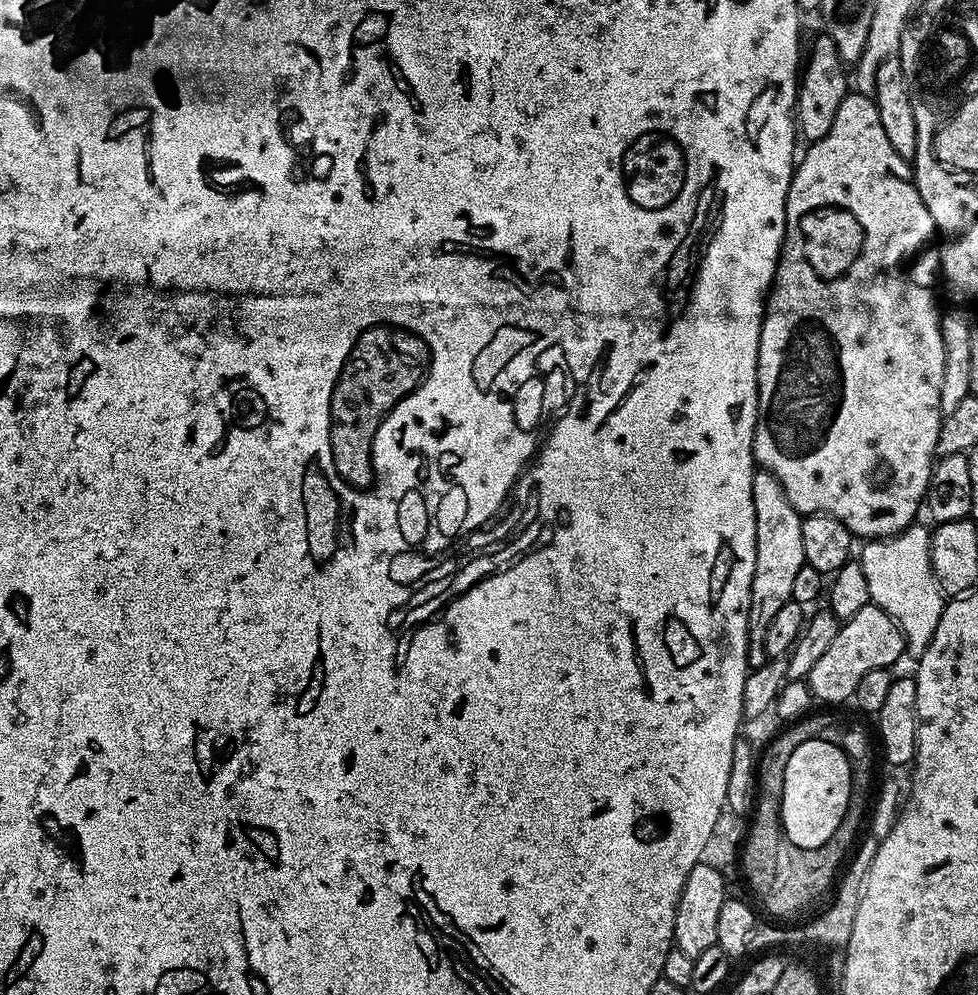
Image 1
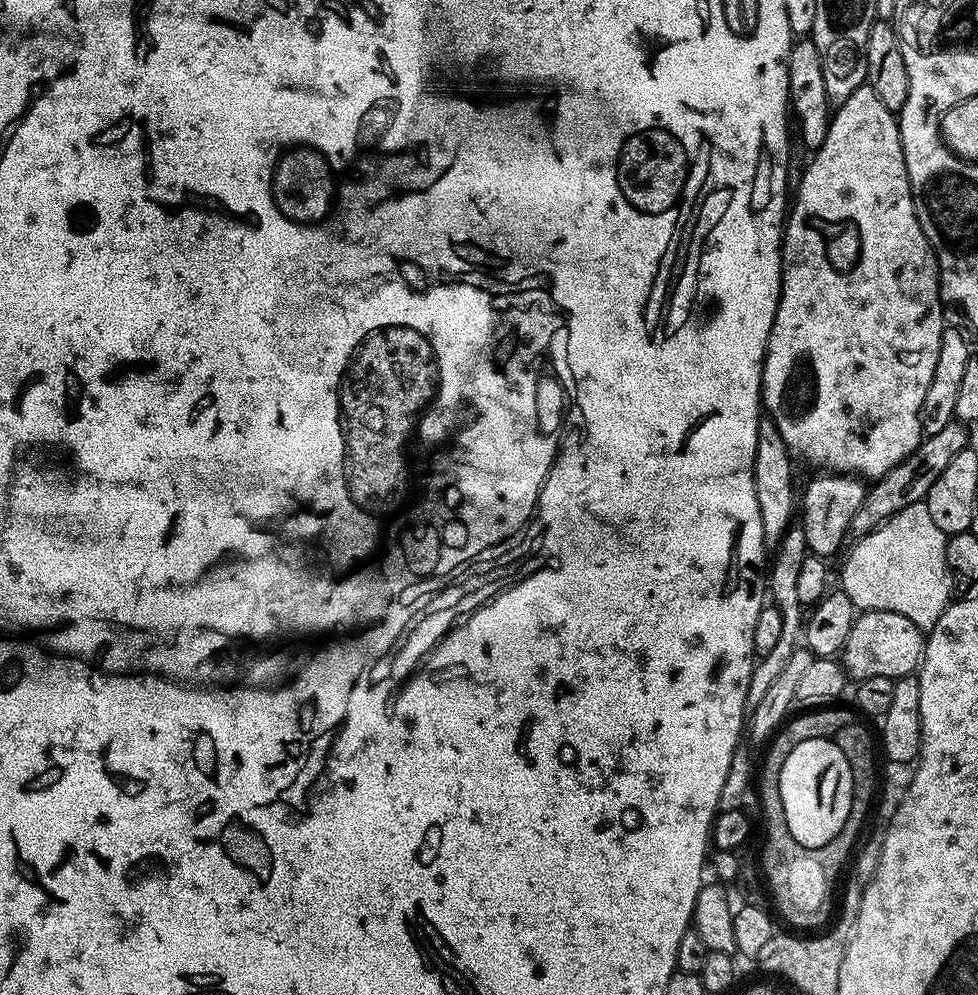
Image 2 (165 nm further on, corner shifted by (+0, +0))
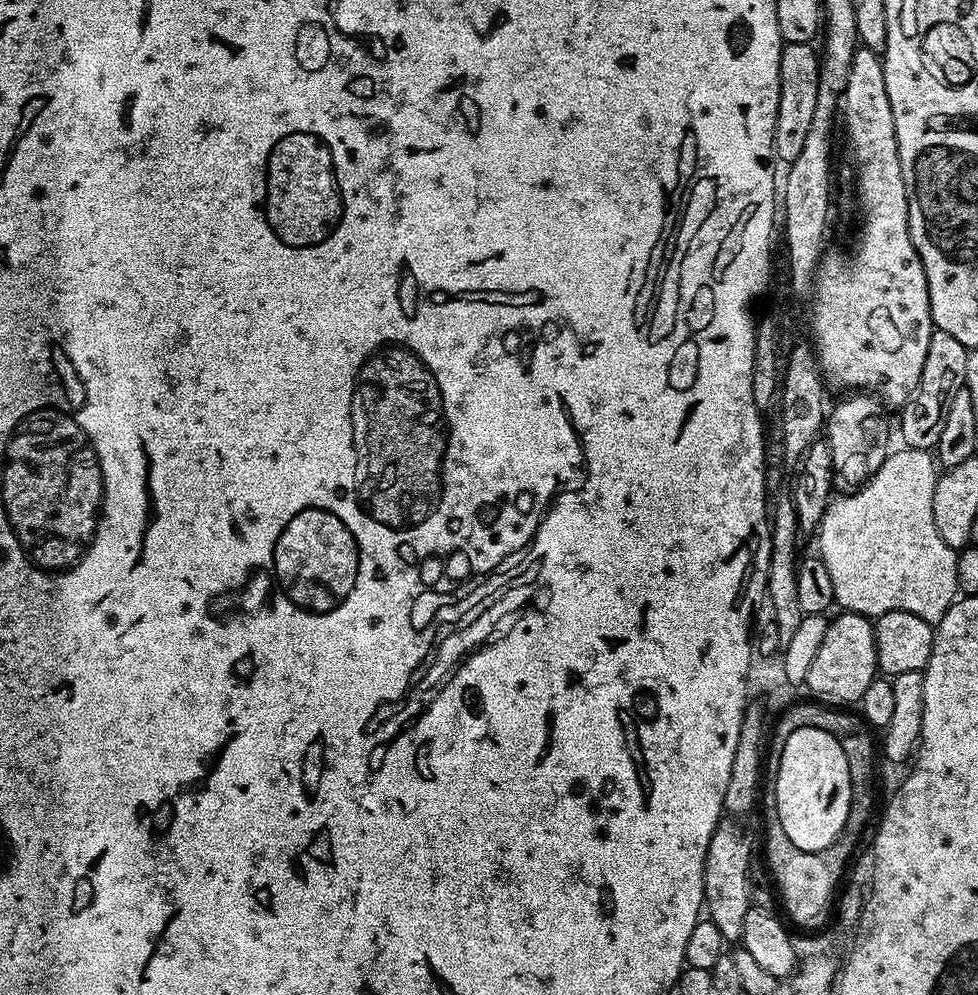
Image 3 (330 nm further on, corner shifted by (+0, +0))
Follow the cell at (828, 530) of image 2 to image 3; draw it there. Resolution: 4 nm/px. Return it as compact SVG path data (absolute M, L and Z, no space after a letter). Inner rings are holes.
M856 390L845 400L840 400L836 405L831 405L826 416L826 442L830 446L832 455L832 483L840 490L855 490L861 488L866 481L878 471L890 455L888 448L888 420L884 417L886 405L879 395L868 390Z

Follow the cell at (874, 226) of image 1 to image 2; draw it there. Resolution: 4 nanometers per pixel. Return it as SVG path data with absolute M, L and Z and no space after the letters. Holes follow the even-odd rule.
M868 83L854 90L854 94L850 94L850 98L846 98L846 102L842 102L831 113L826 138L811 156L808 169L800 176L800 185L797 188L795 185L796 205L793 208L791 205L786 216L786 227L782 232L780 301L768 335L768 351L764 353L764 375L760 377L762 408L767 419L778 426L782 442L786 442L788 451L797 461L805 460L806 463L813 464L816 470L831 470L836 474L847 474L875 482L898 466L922 441L922 398L926 398L926 390L930 390L930 378L934 378L934 366L938 366L940 339L946 327L946 308L940 299L940 269L936 263L936 254L916 217L897 113L886 110L882 98L874 94Z

